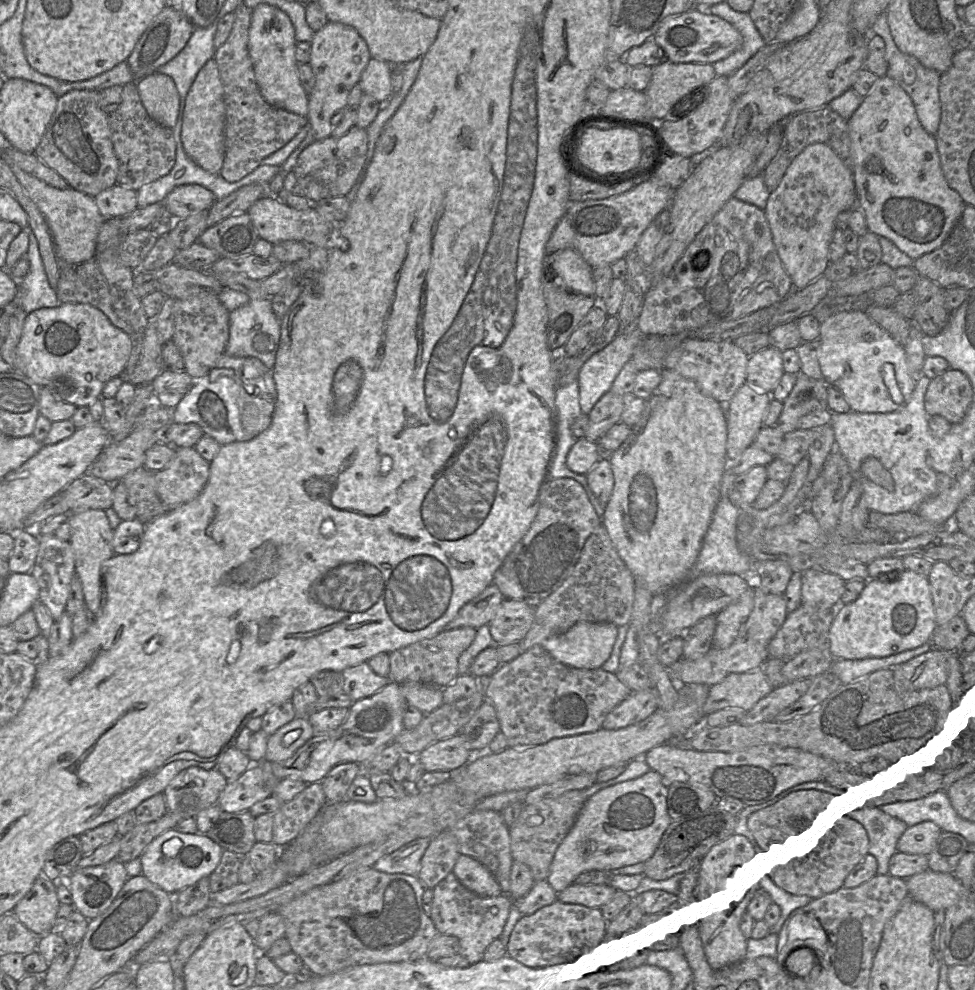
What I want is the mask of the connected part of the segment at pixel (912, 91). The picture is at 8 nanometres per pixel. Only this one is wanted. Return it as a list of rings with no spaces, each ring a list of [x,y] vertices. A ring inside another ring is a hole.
[[[887,12],[878,16],[871,28],[870,34],[877,34],[883,38],[886,48],[886,61],[888,64],[887,76],[895,80],[911,97],[921,125],[927,133],[935,136],[941,121],[941,102],[939,97],[941,74],[923,66],[914,56],[905,54],[899,50],[891,34],[887,21]]]

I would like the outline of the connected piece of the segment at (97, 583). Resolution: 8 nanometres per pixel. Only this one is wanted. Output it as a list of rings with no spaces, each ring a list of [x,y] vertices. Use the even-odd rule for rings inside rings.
[[[88,509],[70,514],[70,544],[74,553],[76,575],[82,585],[86,608],[97,613],[102,599],[100,570],[103,563],[114,555],[112,547],[113,529],[110,526],[105,510]]]

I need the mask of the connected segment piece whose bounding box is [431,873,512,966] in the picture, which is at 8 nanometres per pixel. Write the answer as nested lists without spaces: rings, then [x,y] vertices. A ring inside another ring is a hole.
[[[450,873],[433,890],[434,898],[432,903],[431,919],[440,934],[452,936],[459,940],[459,954],[465,957],[470,965],[483,961],[486,949],[498,940],[512,913],[512,901],[510,898],[490,899],[483,898],[463,886],[453,873]]]

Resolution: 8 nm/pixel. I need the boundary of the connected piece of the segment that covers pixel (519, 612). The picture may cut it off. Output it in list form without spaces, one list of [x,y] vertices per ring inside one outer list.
[[[504,599],[488,624],[494,645],[522,641],[534,622],[535,608],[517,599]]]

